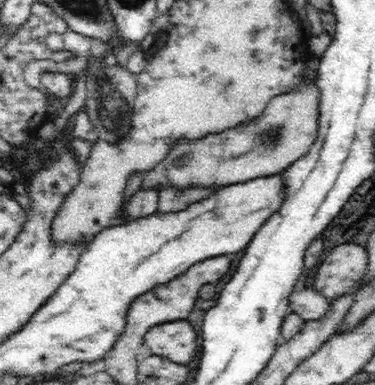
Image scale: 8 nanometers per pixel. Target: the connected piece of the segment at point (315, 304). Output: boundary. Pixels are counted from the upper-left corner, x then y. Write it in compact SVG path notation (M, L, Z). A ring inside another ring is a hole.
M305 288L301 292L294 291L290 297L290 312L298 314L305 321L321 320L330 309L330 301L317 290Z

